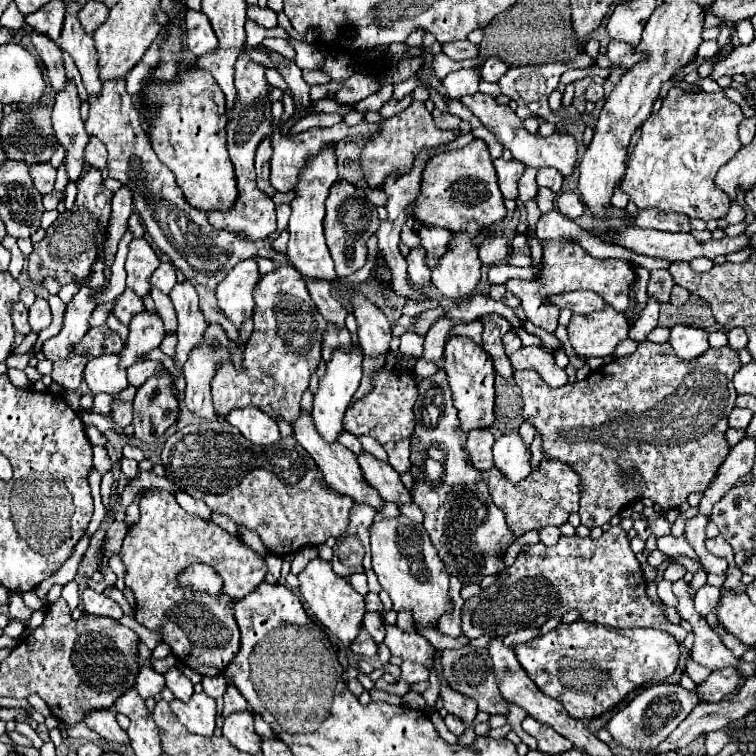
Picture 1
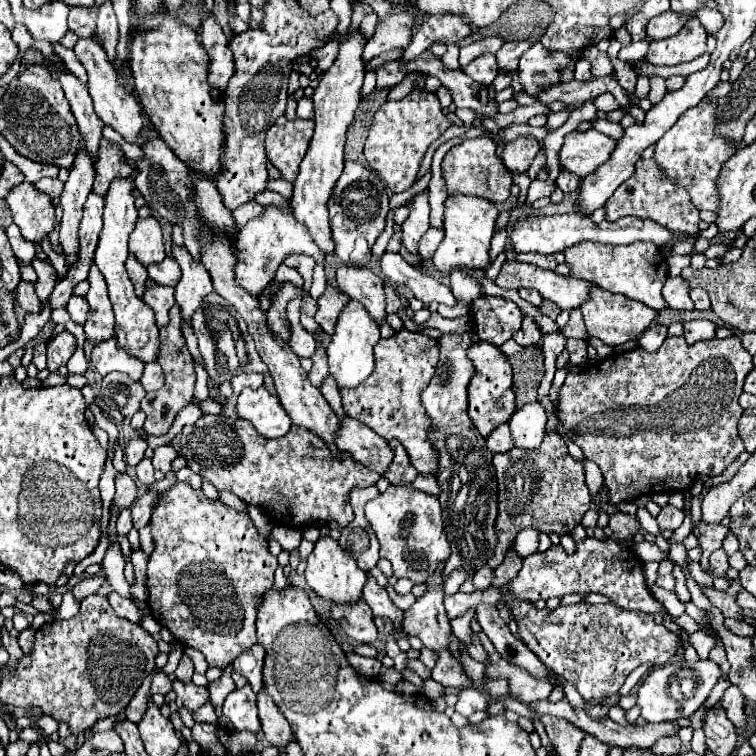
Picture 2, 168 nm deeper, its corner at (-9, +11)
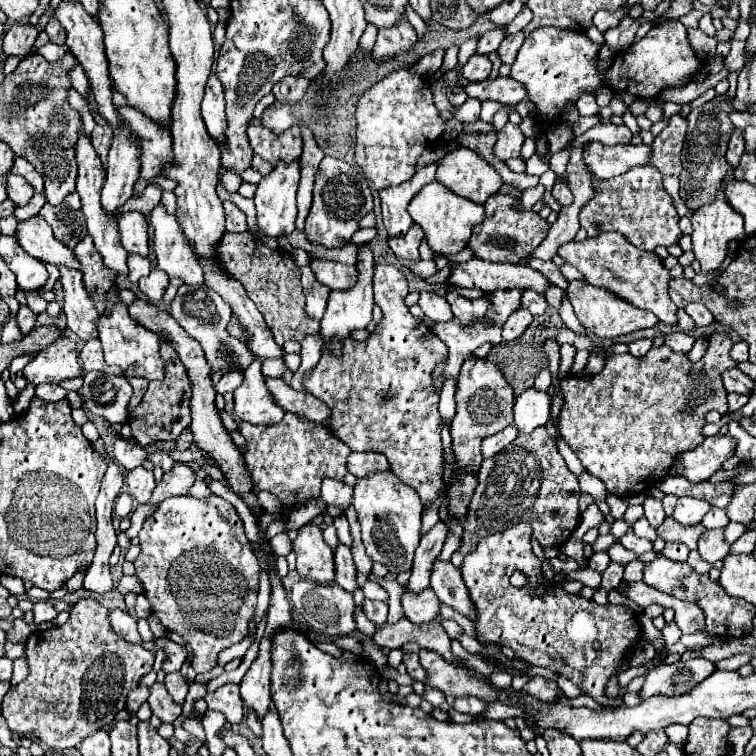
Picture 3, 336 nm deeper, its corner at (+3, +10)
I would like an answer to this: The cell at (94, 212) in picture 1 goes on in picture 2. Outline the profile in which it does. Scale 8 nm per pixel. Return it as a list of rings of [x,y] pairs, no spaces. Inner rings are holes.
[[[100,140],[98,146],[98,160],[96,160],[96,180],[94,180],[94,194],[106,196],[110,182],[114,178],[128,178],[132,174],[132,166],[124,162],[124,154],[118,146],[110,144],[108,140]]]

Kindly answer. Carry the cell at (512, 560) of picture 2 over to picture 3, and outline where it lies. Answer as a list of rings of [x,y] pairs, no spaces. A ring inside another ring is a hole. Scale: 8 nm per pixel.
[[[518,523],[502,533],[480,539],[476,549],[464,557],[460,571],[476,607],[476,641],[510,647],[516,653],[516,659],[536,667],[546,667],[576,681],[576,685],[600,706],[620,707],[623,700],[609,699],[604,689],[608,677],[618,669],[624,653],[634,647],[640,637],[636,615],[620,605],[596,605],[580,595],[564,593],[554,585],[548,585],[542,597],[532,595],[530,587],[514,587],[510,583],[510,575],[514,571],[522,571],[528,581],[544,579],[540,559],[532,553],[530,541],[532,527],[528,523]],[[596,639],[602,643],[598,653],[592,649]]]

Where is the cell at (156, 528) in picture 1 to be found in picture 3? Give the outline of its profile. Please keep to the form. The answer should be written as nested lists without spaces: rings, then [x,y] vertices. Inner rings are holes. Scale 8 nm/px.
[[[188,495],[168,497],[168,501],[162,501],[158,511],[144,521],[138,537],[142,551],[134,565],[136,575],[144,583],[144,595],[152,603],[152,613],[158,615],[166,629],[178,631],[188,639],[188,645],[194,651],[192,667],[196,673],[212,671],[218,663],[218,653],[246,637],[248,623],[256,609],[260,561],[246,539],[242,519],[236,509],[218,495],[206,499]]]

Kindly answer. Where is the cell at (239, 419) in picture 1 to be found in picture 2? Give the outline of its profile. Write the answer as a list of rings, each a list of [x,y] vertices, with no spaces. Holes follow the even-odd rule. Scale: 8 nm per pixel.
[[[244,388],[238,396],[236,410],[238,416],[250,420],[256,432],[262,434],[264,438],[282,438],[292,426],[278,398],[264,388]]]

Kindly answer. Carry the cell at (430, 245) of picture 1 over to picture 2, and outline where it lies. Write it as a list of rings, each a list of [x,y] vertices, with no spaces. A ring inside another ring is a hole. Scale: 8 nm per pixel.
[[[430,228],[430,230],[422,236],[422,240],[420,240],[420,244],[418,244],[420,256],[422,256],[424,260],[430,260],[432,254],[436,252],[436,248],[440,246],[442,238],[444,238],[444,230],[442,230],[442,228]]]

